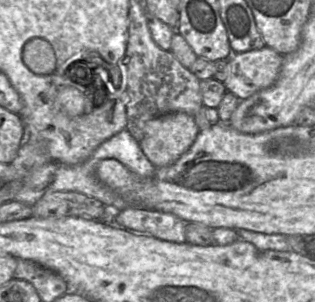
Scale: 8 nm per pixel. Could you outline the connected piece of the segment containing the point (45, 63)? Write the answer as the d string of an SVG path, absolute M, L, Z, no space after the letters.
M39 37L28 39L22 48L22 61L35 74L51 73L56 66L56 57L50 43Z

